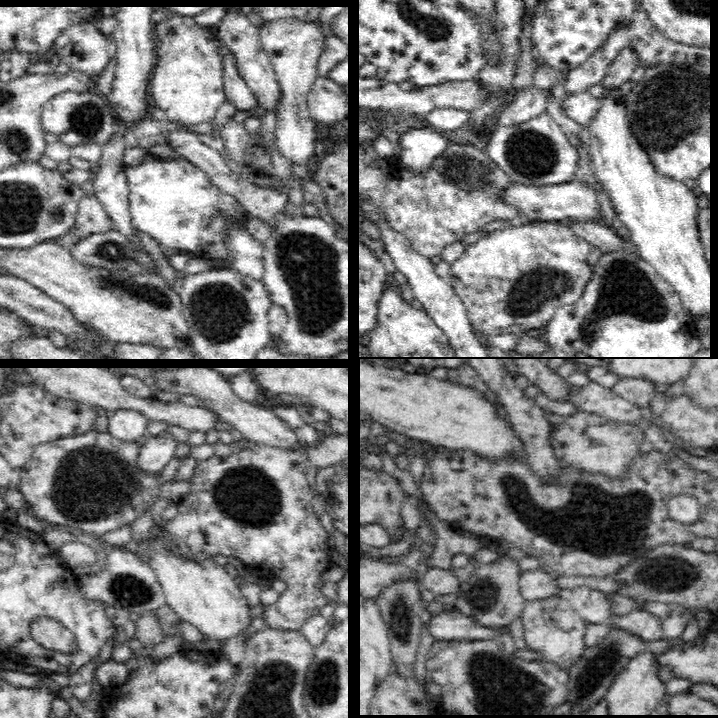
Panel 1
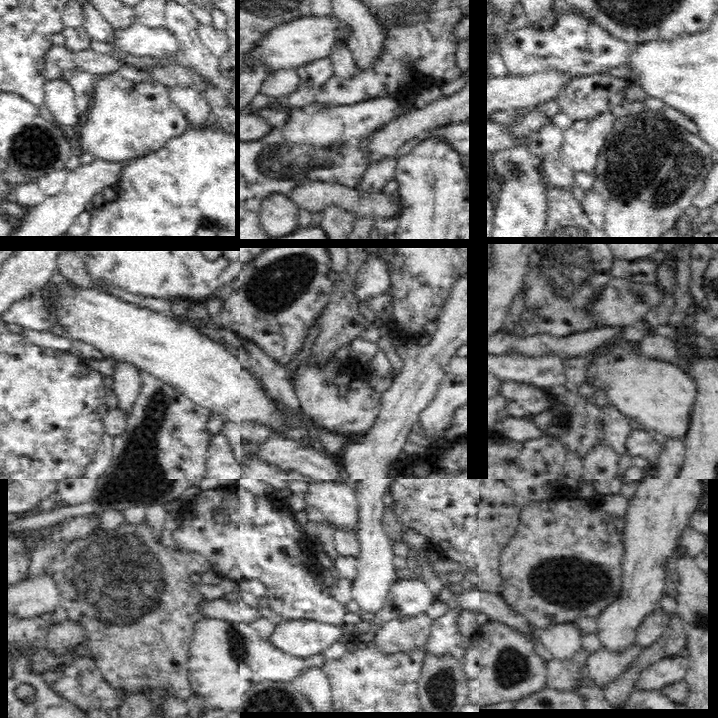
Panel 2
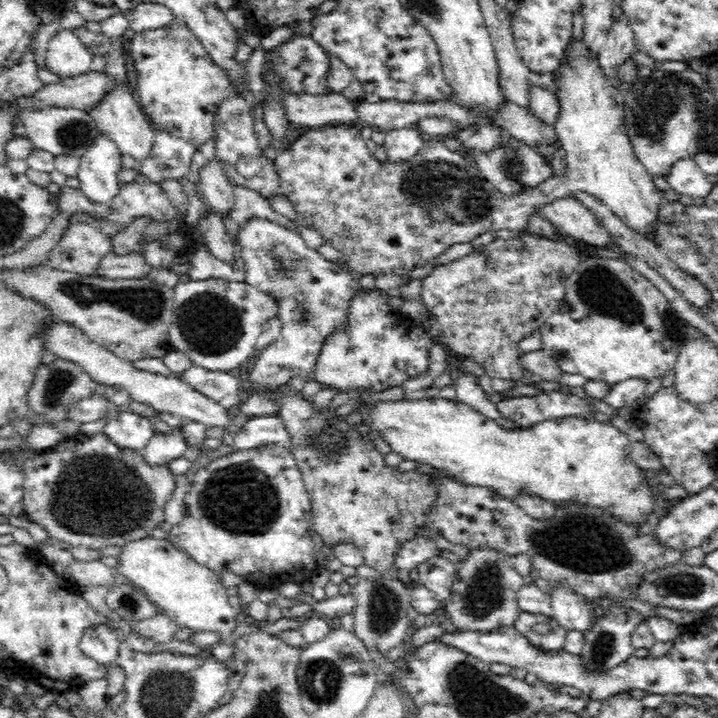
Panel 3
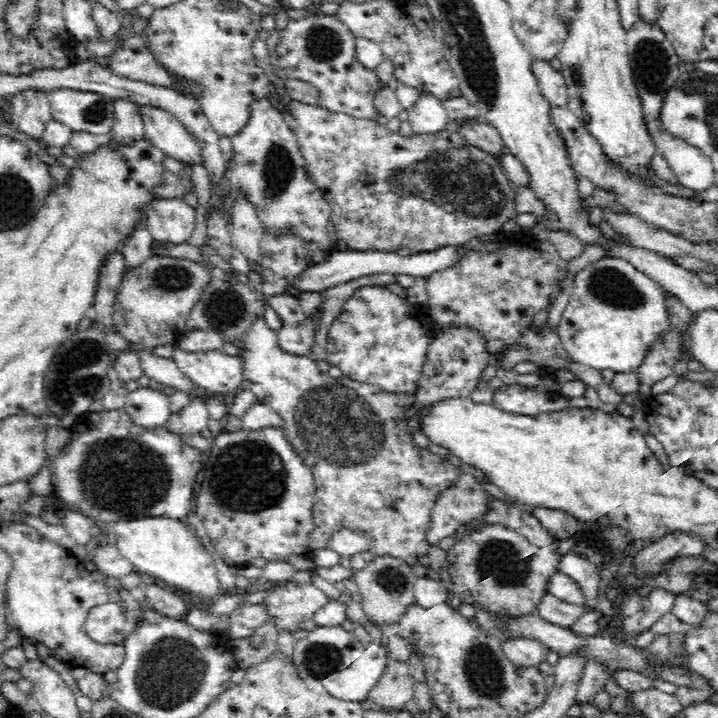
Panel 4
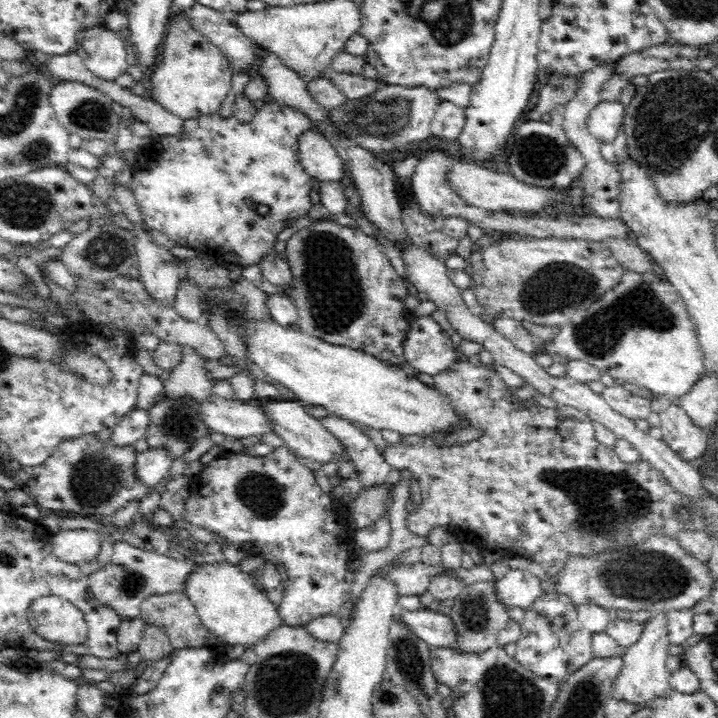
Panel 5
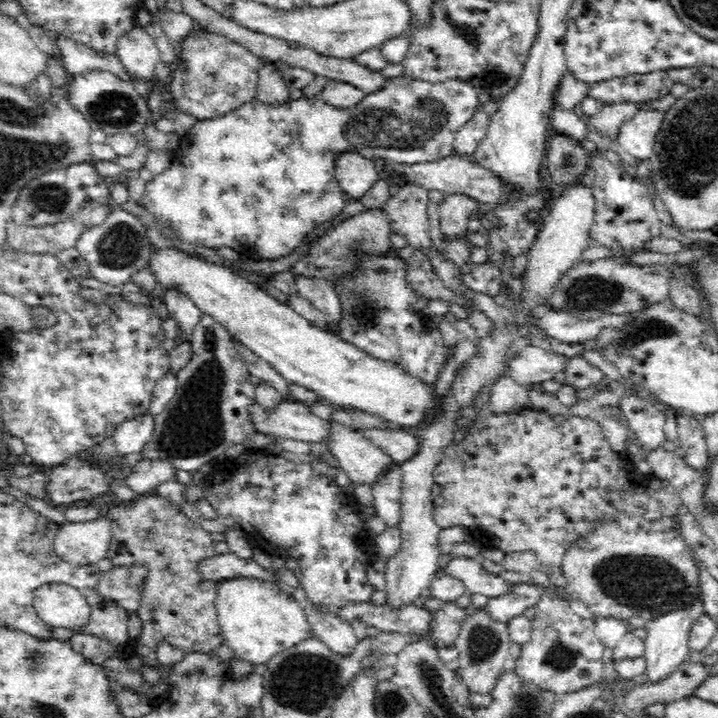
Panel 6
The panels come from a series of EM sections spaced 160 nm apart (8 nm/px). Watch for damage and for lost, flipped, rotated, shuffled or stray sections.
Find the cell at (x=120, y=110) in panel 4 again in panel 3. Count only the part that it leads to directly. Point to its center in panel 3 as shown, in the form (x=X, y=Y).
(x=98, y=177)

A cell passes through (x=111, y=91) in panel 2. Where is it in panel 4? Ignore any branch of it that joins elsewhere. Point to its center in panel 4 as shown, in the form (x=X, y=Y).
(x=198, y=42)

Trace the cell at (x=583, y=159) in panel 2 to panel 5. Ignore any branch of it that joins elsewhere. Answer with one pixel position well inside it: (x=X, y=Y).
(x=606, y=120)

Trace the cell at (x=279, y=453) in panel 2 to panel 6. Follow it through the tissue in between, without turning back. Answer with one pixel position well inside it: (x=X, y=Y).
(x=399, y=445)

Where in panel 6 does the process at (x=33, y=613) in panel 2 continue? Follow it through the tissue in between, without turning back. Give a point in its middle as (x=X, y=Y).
(x=80, y=544)

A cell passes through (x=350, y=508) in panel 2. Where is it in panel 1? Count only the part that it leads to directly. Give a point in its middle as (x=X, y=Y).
(x=264, y=427)

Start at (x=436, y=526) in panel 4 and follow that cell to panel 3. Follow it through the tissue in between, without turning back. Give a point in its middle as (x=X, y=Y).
(x=409, y=556)

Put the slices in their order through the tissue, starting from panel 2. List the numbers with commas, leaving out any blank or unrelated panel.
2, 6, 5, 1, 3, 4

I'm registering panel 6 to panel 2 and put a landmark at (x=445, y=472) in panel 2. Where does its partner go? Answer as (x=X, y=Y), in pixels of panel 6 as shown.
(x=509, y=443)

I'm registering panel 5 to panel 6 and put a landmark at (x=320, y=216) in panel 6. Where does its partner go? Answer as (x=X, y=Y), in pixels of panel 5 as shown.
(x=295, y=217)

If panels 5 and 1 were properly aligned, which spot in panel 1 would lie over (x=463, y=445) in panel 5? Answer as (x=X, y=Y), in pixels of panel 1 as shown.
(x=464, y=441)

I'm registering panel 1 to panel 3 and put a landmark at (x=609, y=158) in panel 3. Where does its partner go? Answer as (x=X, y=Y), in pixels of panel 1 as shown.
(x=628, y=148)

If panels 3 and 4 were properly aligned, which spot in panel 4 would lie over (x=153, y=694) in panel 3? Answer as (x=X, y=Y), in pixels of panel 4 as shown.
(x=157, y=677)

